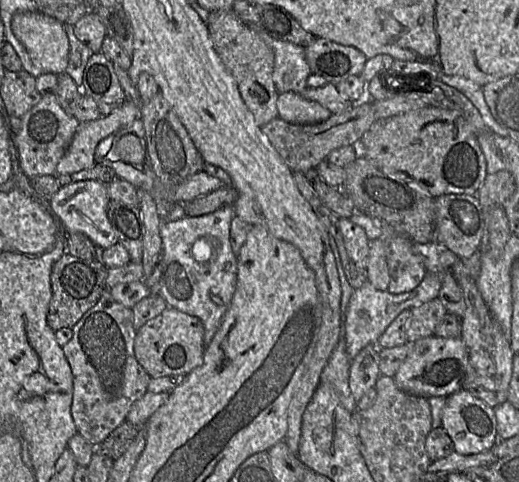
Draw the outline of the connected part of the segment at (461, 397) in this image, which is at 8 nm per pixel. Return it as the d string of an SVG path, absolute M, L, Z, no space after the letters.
M463 389L447 397L442 411L442 428L453 441L454 451L469 455L492 450L498 442L497 421L494 408Z

